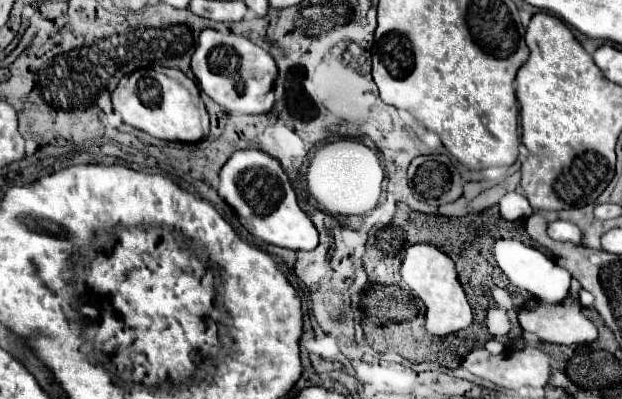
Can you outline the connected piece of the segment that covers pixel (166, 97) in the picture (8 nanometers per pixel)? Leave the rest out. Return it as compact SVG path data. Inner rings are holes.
M165 67L137 69L125 75L113 91L113 109L121 113L123 121L157 139L183 143L197 143L209 135L209 117L201 91L185 73Z

